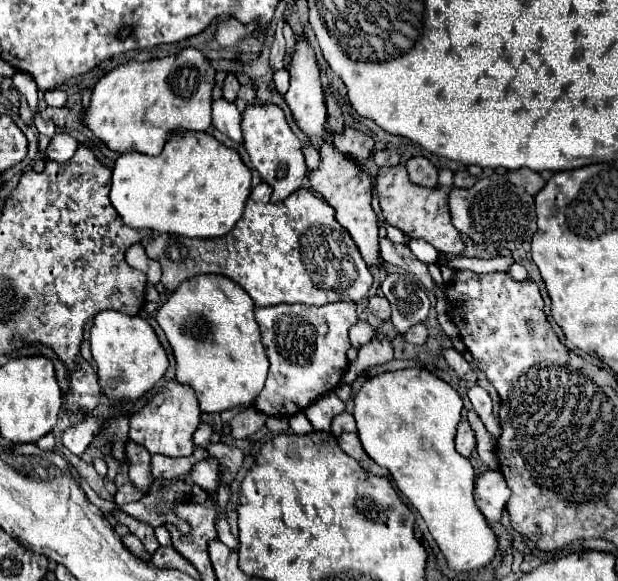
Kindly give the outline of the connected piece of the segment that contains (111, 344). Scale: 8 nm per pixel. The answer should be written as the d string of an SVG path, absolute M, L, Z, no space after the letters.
M103 310L93 318L91 328L91 354L97 364L99 386L109 398L111 406L121 402L137 400L147 394L167 372L167 354L151 328L151 324L141 316L127 316L113 310Z

